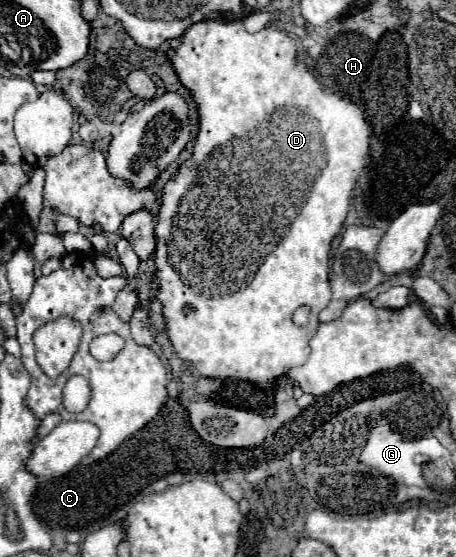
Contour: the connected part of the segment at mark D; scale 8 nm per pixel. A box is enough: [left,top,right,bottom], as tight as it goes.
[153,20,371,386]

